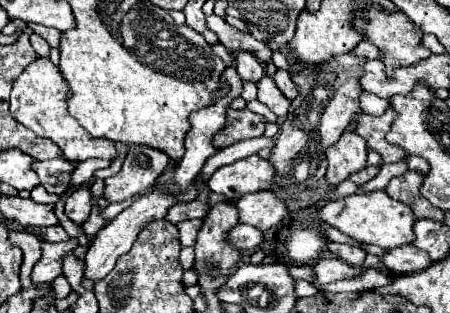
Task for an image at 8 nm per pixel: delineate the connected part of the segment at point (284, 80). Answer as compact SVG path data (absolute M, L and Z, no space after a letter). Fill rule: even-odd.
M278 70L276 76L274 76L274 82L276 82L278 90L280 90L280 92L290 100L290 102L298 96L298 88L296 88L296 84L292 82L290 72L286 72L286 70Z

